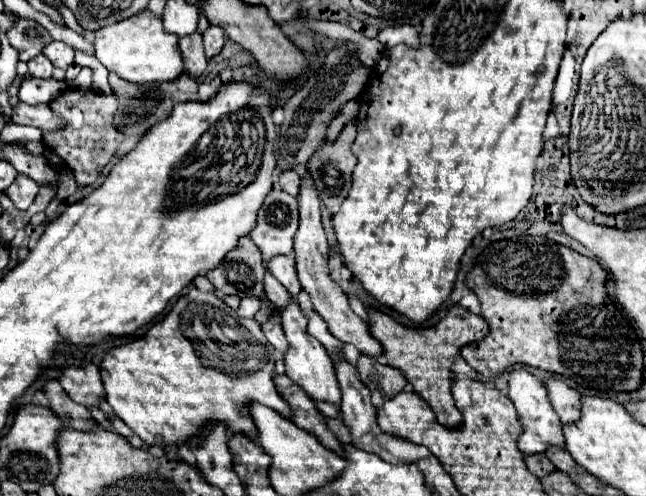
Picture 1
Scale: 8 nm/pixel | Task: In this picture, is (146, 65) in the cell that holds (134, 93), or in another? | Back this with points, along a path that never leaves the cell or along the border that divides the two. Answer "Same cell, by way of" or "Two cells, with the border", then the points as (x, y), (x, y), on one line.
Two cells, with the border (110, 73), (116, 73), (118, 74), (118, 76), (120, 76), (120, 78), (123, 78), (128, 82), (133, 82), (136, 84), (173, 82), (184, 73)

